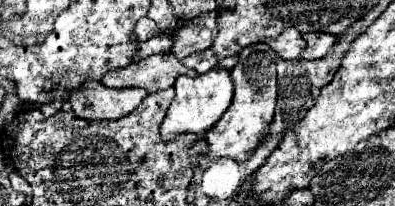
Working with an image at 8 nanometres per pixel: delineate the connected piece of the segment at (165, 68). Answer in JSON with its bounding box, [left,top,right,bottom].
[101,53,195,93]

